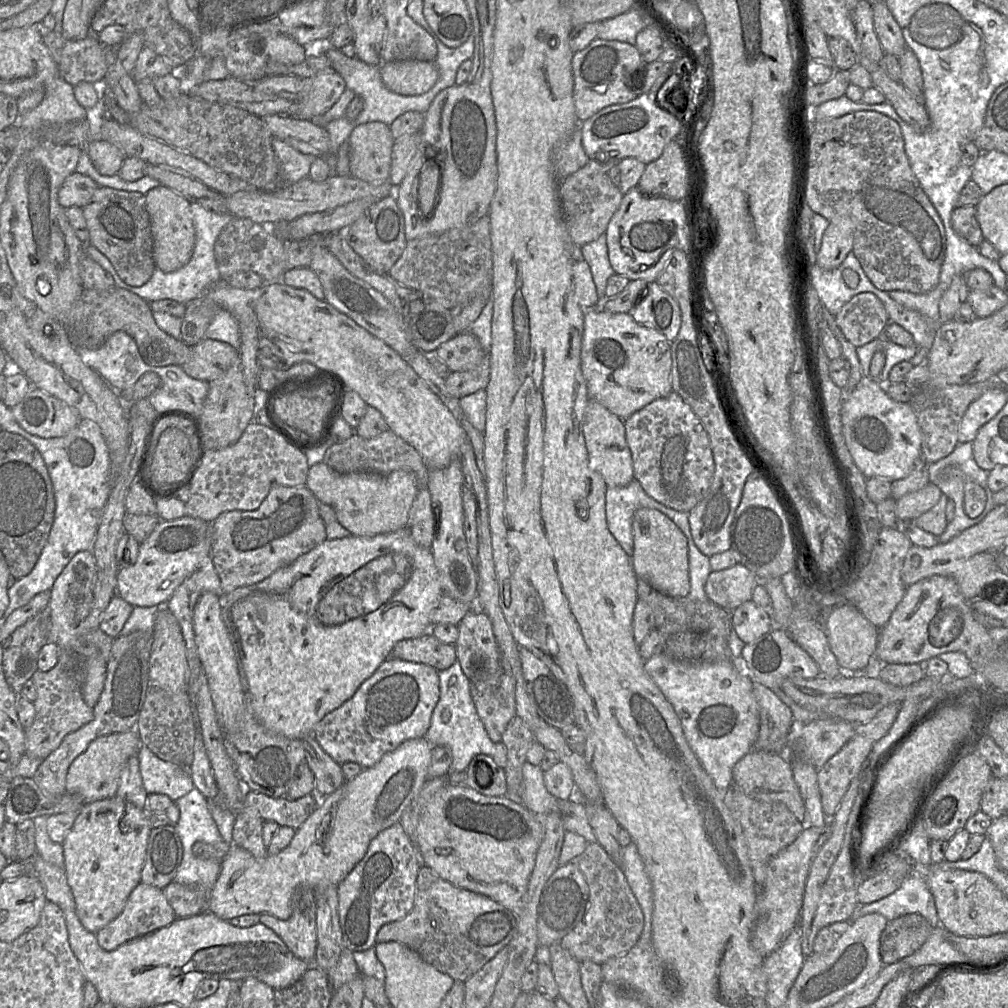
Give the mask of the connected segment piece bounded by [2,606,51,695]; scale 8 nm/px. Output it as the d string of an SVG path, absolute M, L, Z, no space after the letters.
M48 606L16 628L2 643L3 670L14 693L20 694L26 681L38 670L41 648L48 643L51 617Z

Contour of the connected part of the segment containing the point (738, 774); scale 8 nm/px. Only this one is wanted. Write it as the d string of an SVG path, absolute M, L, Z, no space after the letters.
M753 748L734 765L732 777L732 785L738 787L747 796L766 802L780 801L802 823L805 815L805 802L795 782L789 759L777 753L758 751Z

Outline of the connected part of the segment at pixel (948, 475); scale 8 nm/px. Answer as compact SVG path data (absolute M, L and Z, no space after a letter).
M972 442L958 443L948 456L929 465L929 482L935 484L955 504L954 518L948 522L945 531L939 536L939 543L947 543L964 530L978 524L995 508L994 493L987 483L989 472L976 464L972 445Z

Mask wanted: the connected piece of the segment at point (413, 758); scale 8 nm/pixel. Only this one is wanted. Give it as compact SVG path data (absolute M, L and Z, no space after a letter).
M424 737L406 741L384 754L375 766L362 770L354 779L321 799L321 805L296 829L288 847L276 855L257 859L247 850L232 844L222 860L219 877L211 889L207 911L226 921L246 914L271 914L280 920L287 920L292 914L291 897L299 886L313 889L337 887L365 856L370 842L381 831L399 823L404 810L428 780L433 747Z

